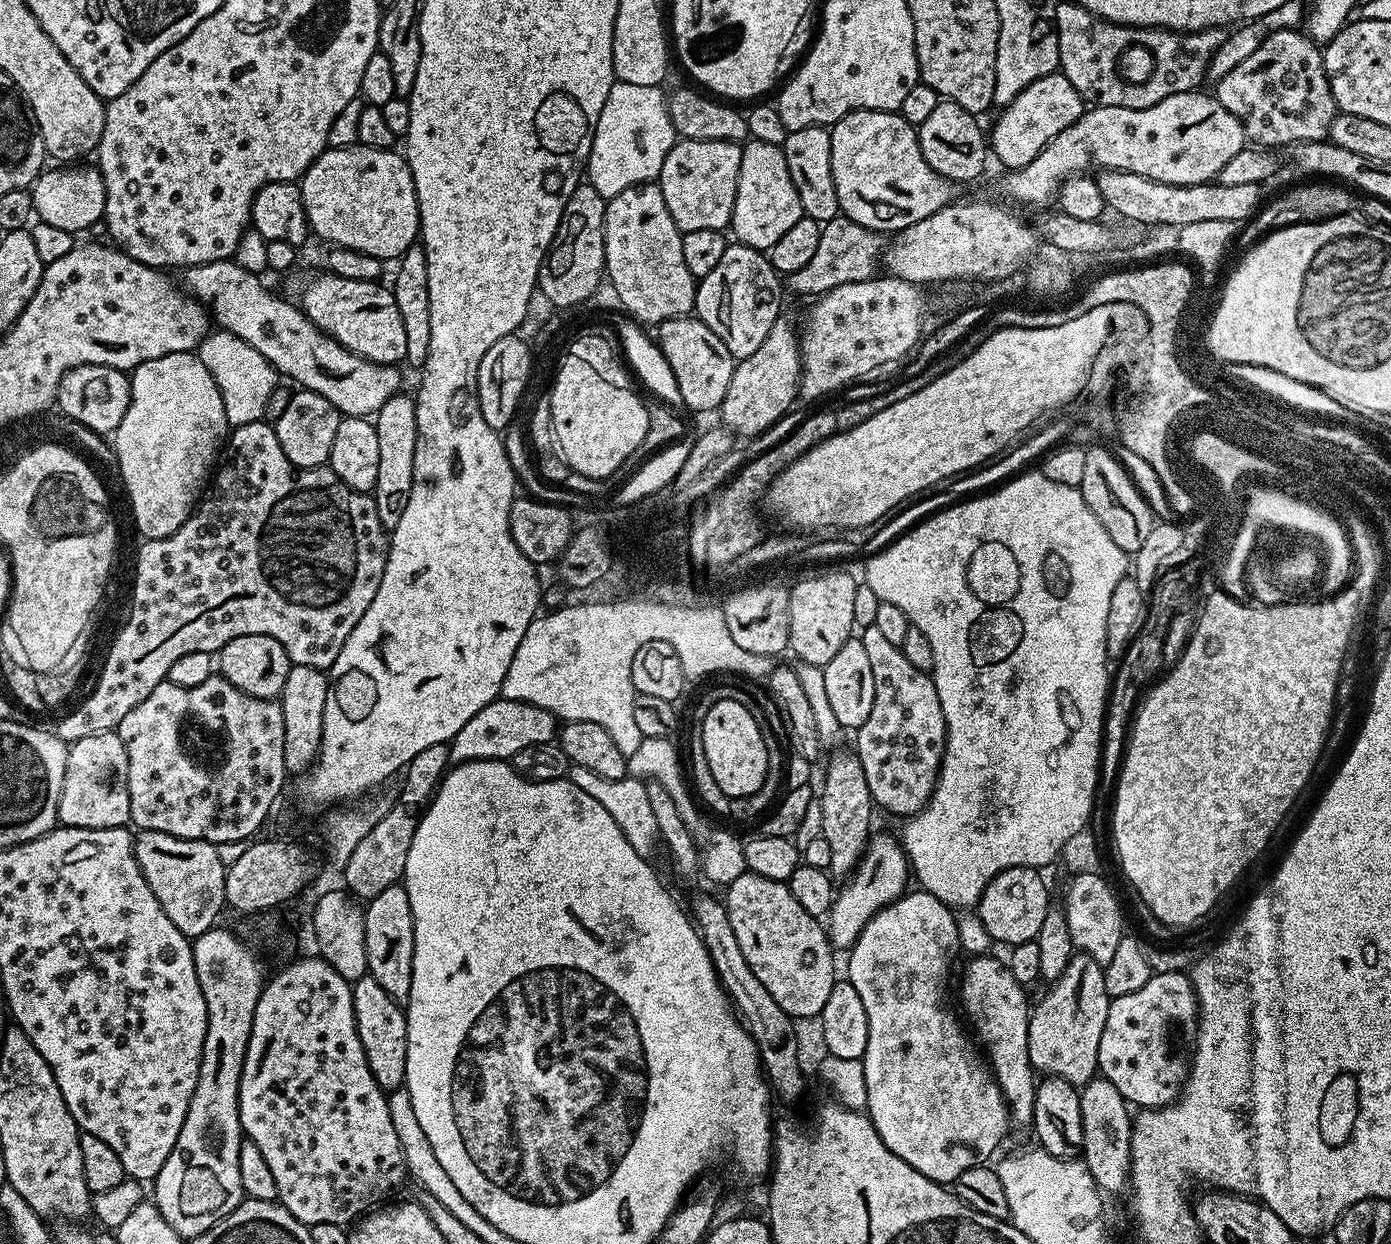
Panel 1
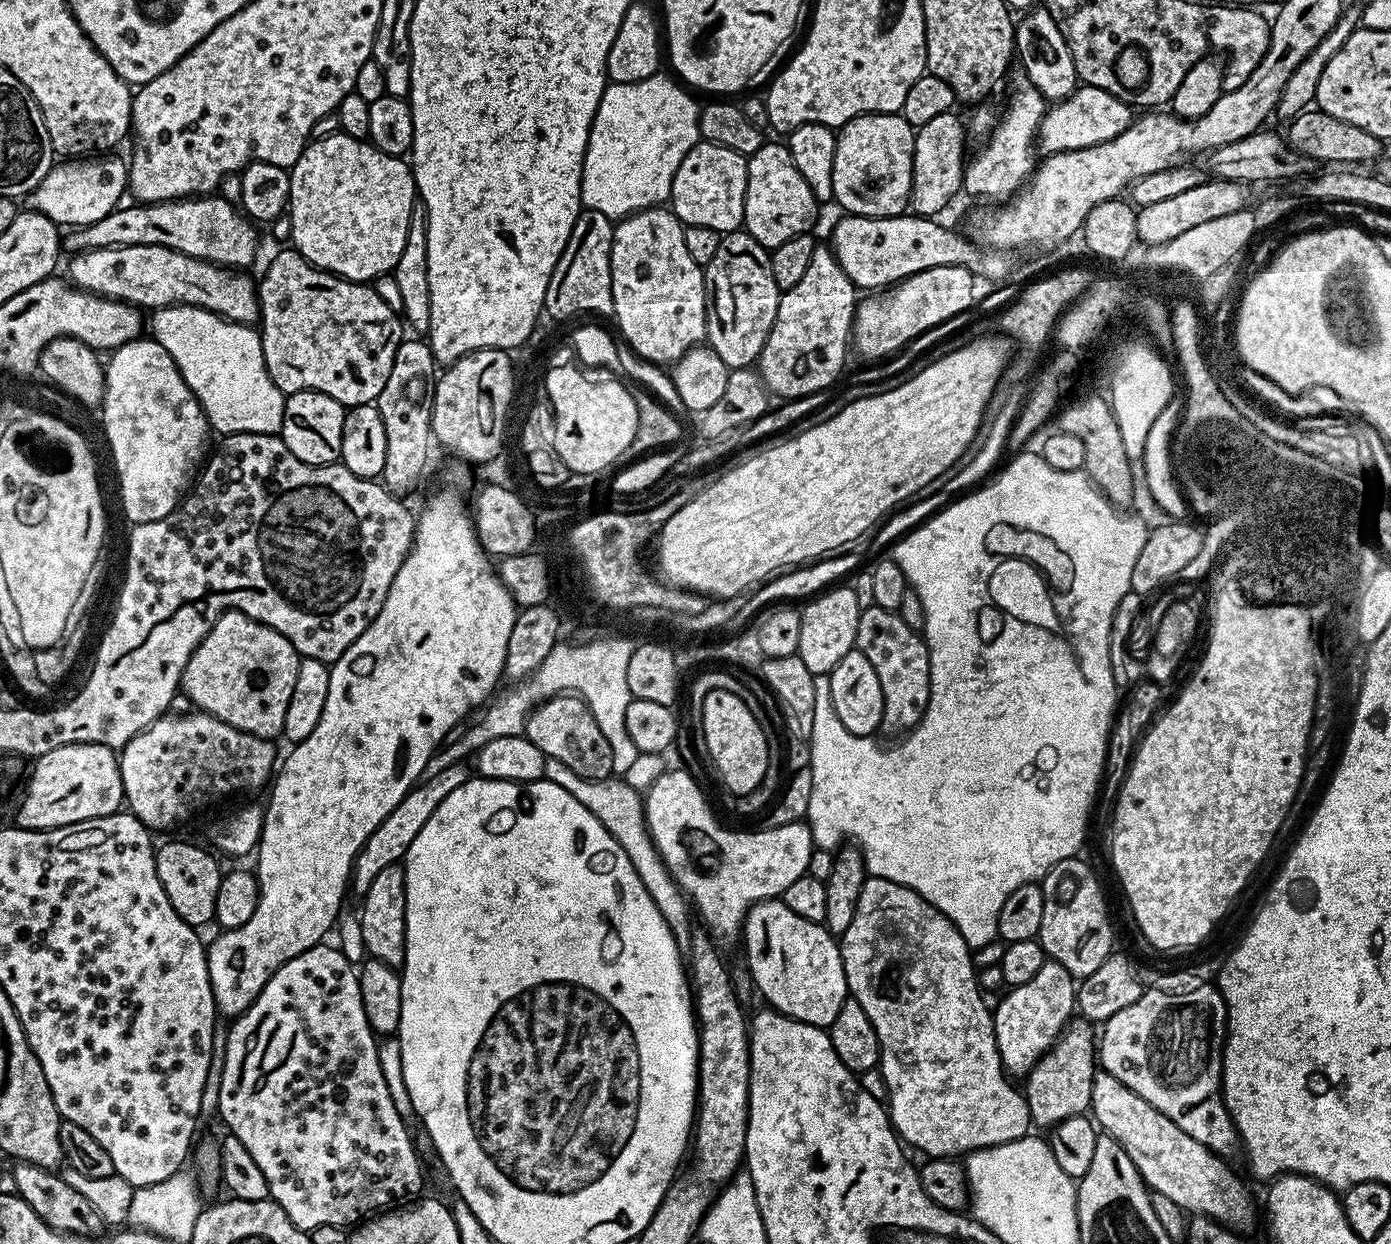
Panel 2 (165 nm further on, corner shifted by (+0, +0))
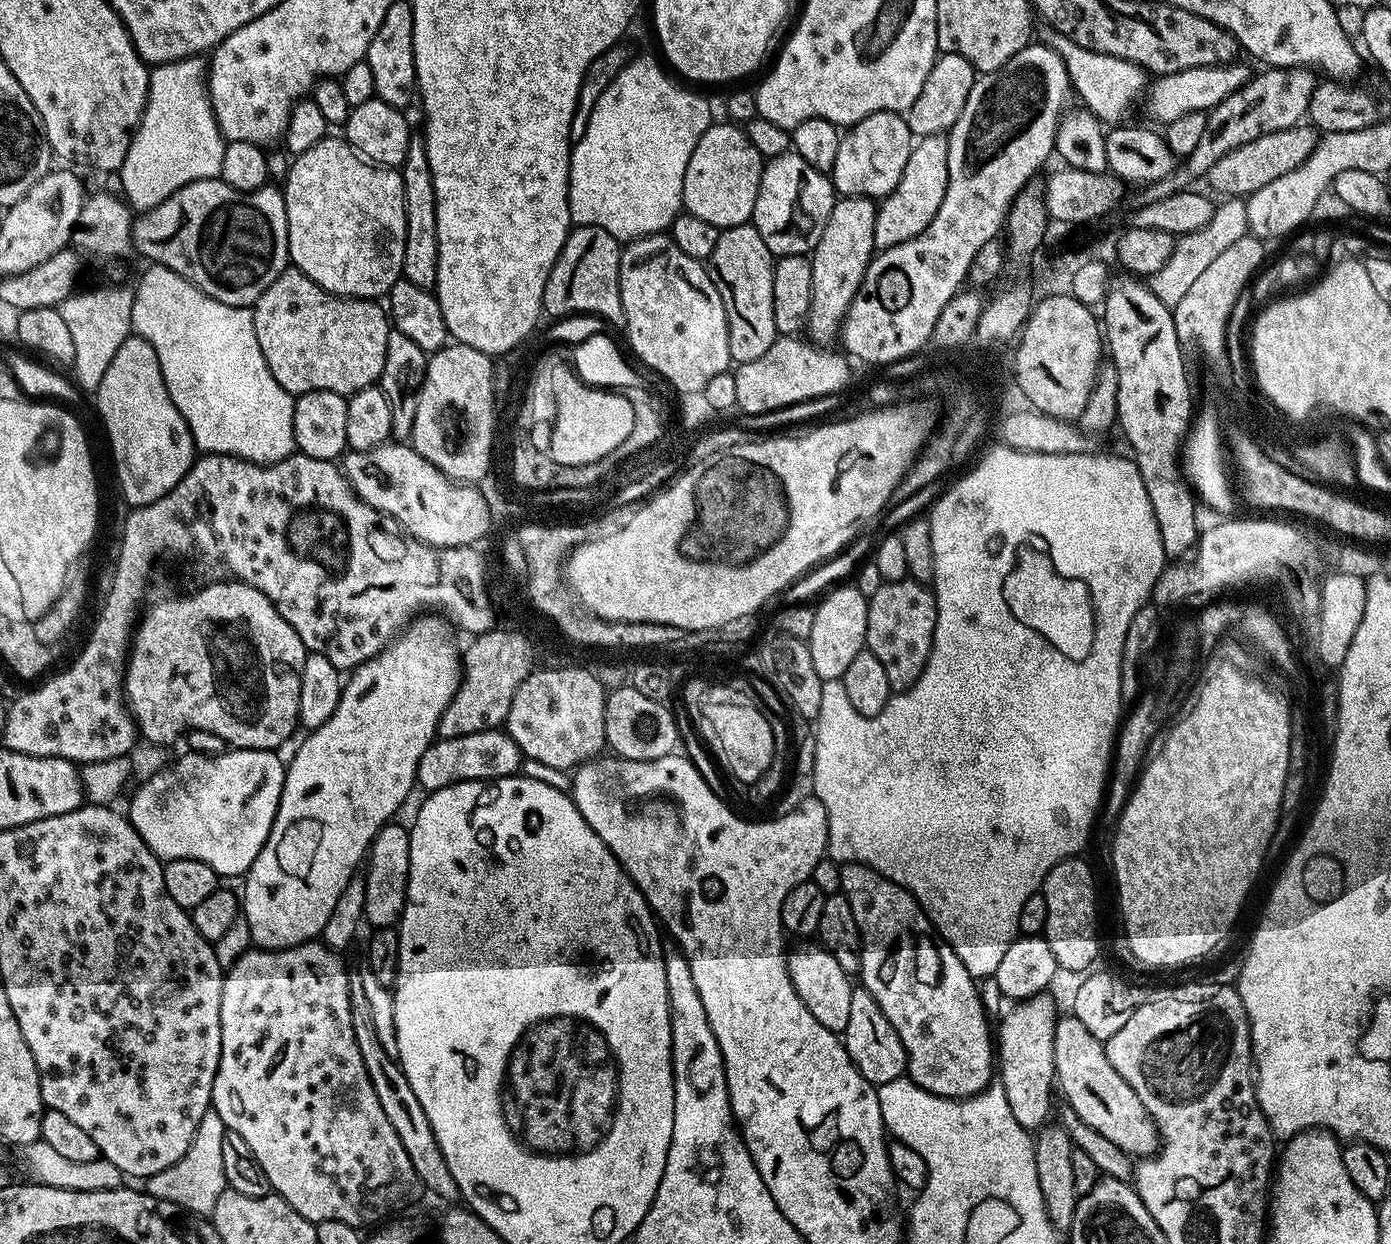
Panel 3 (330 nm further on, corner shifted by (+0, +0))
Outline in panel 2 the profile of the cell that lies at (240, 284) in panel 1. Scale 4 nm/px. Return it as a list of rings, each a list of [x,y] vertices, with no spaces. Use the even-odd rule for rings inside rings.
[[[166,246],[99,248],[71,255],[67,277],[73,287],[111,300],[122,300],[144,310],[176,304],[210,310],[239,324],[255,325],[260,318],[258,284],[240,270],[222,268]]]

